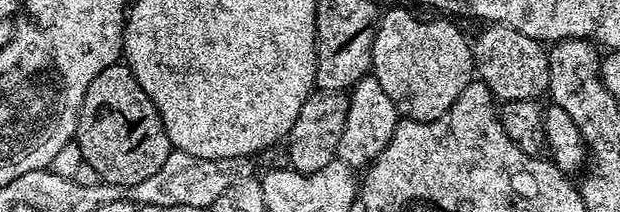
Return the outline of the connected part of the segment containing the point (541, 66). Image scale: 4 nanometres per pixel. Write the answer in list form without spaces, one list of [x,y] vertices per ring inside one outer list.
[[[488,23],[487,28],[473,40],[473,59],[478,79],[483,81],[487,89],[495,95],[496,101],[539,100],[549,92],[549,52],[540,41],[529,38],[529,34],[521,34],[521,30],[513,30],[504,24]]]

